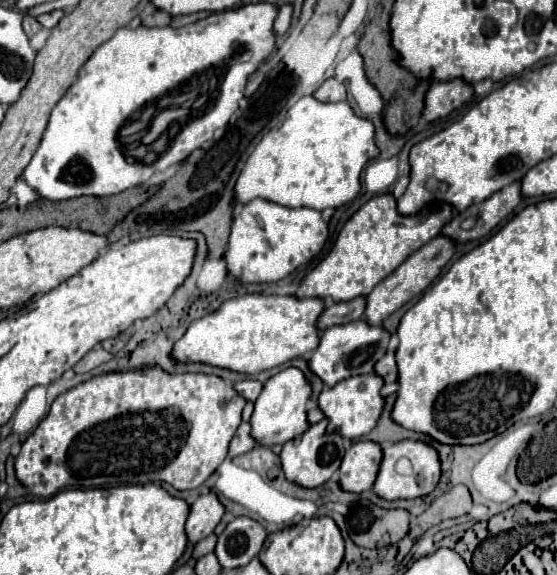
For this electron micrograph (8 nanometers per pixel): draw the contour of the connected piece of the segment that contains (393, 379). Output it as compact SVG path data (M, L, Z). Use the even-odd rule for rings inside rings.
M390 346L386 355L384 355L380 361L376 361L376 365L374 365L374 373L382 377L385 383L385 385L383 385L384 391L388 391L388 393L396 393L398 391L398 372L395 362L397 347L398 346ZM386 381L390 381L390 383L386 383Z

